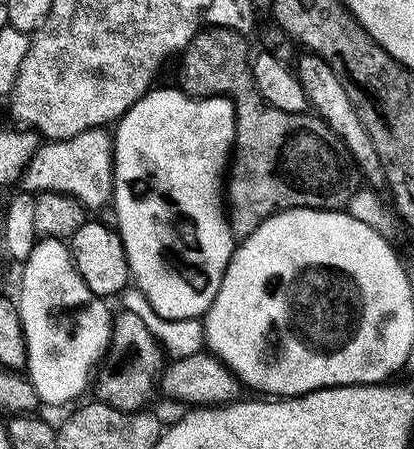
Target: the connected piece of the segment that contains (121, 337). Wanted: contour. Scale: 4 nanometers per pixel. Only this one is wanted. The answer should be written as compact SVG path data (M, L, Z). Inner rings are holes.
M123 309L111 321L111 346L109 360L111 367L104 366L98 372L96 391L98 402L108 403L113 409L122 411L142 411L148 406L151 394L156 394L157 380L165 366L165 352L157 342L155 334L137 317ZM104 370L104 371L103 371ZM103 371L103 372L102 372ZM99 383L99 384L98 384Z

